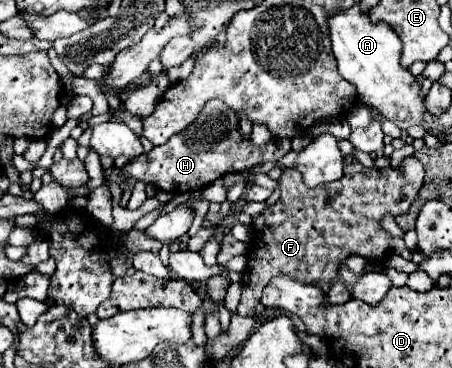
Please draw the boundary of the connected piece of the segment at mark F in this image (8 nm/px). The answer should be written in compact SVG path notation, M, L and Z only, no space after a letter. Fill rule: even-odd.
M416 158L404 160L402 168L404 168L404 174L398 174L398 170L390 168L390 166L378 170L378 168L364 168L360 162L348 162L344 166L346 174L338 182L316 186L316 188L306 188L300 172L294 168L286 168L278 180L280 200L262 212L266 216L264 228L258 234L256 248L254 248L254 244L250 246L248 272L244 272L244 278L250 280L246 284L250 284L250 286L242 288L242 300L238 306L238 314L248 316L256 310L256 306L260 304L260 300L256 300L256 298L260 298L266 282L274 276L284 274L284 276L292 276L294 280L298 280L302 284L316 284L316 286L324 288L324 286L330 286L336 282L340 262L344 262L352 254L364 256L370 262L384 262L392 254L392 248L390 248L392 236L380 226L380 220L386 212L392 212L394 218L404 214L412 206L412 202L422 186L422 180L424 180L424 168Z

